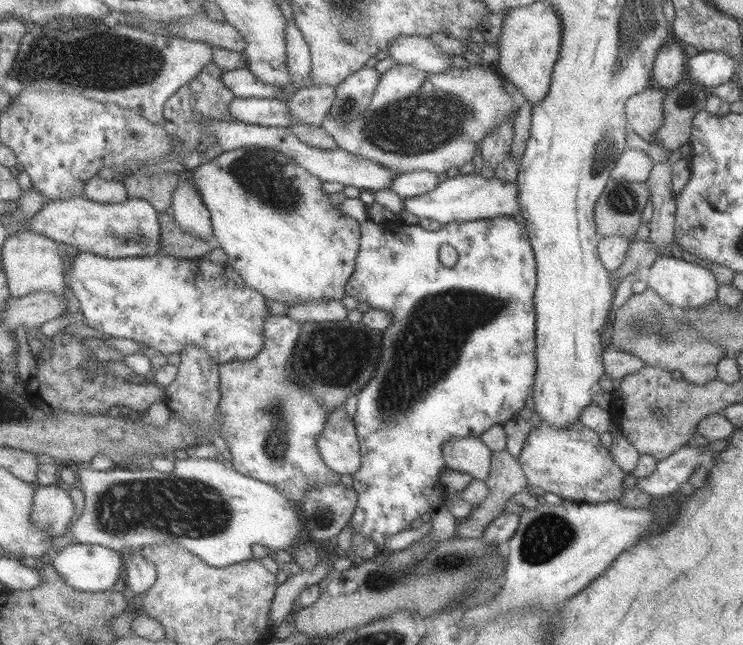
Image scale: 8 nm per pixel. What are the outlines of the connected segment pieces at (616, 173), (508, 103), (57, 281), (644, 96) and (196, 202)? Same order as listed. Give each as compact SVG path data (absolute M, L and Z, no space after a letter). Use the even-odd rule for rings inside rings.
M627 148L610 172L611 180L643 183L653 168L652 159L642 151Z
M395 63L381 75L374 100L363 115L349 123L327 116L322 127L335 138L341 149L351 152L351 155L366 157L391 171L429 171L443 175L453 167L469 168L482 140L505 121L515 119L518 107L505 92L504 80L493 65L469 64L465 69L449 67L446 71L434 73L408 64Z
M32 231L17 232L7 237L3 249L3 268L13 297L21 298L35 292L65 294L68 285L66 273L65 244Z
M656 87L631 96L624 105L628 130L653 143L655 132L663 126L663 100L666 92Z
M185 174L181 185L175 191L173 210L183 231L210 242L212 246L221 245L214 234L211 211L189 174Z

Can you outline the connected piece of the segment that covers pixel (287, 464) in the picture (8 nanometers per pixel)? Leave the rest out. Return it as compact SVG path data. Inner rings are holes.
M268 314L264 320L264 345L261 352L252 358L253 362L229 362L220 366L222 401L218 406L218 412L224 417L221 439L232 455L232 467L245 476L275 485L289 500L299 505L303 505L304 496L310 490L341 482L340 474L321 458L318 445L330 412L291 374L291 362L294 362L302 336L302 325L287 314Z

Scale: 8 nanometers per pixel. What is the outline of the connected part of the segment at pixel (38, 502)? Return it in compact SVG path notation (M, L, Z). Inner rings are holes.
M39 485L34 494L32 520L44 532L65 535L73 518L75 502L69 496L69 488L64 485Z

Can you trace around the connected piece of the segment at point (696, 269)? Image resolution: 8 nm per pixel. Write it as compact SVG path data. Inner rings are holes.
M680 256L655 257L648 268L646 284L649 285L661 300L678 312L683 309L699 308L716 298L718 282L713 273L702 266L681 259Z

